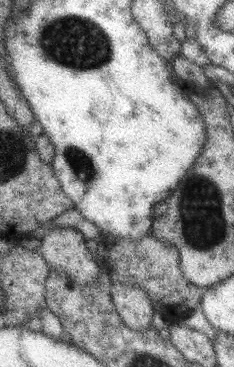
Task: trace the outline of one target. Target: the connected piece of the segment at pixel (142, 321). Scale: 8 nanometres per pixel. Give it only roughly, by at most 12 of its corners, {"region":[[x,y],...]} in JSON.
{"region":[[113,282],[109,295],[129,329],[151,326],[154,310],[140,287]]}

